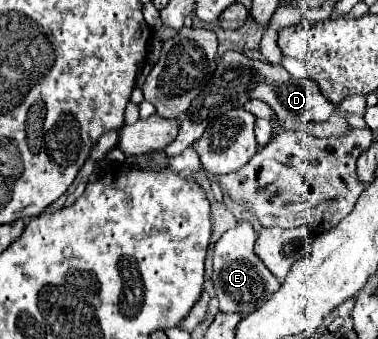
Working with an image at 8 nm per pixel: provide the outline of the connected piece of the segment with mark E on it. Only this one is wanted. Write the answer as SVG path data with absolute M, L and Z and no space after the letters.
M239 221L233 229L225 231L221 239L215 243L213 249L213 273L211 281L217 289L219 299L219 311L223 313L253 313L259 309L281 285L271 275L271 271L261 263L261 259L255 255L255 229L249 221Z

